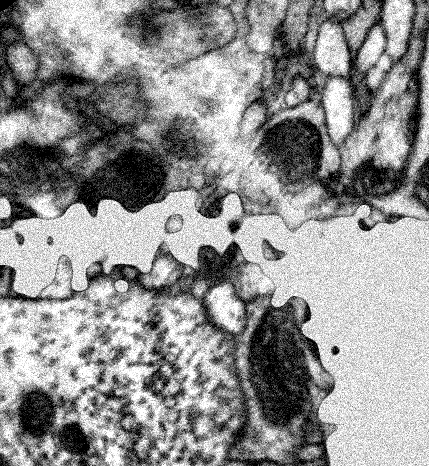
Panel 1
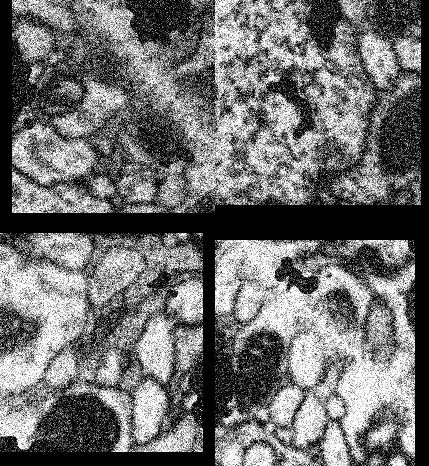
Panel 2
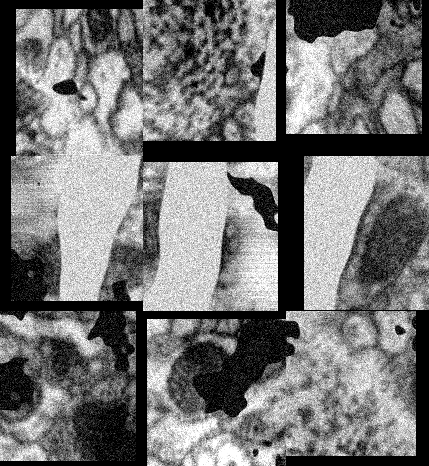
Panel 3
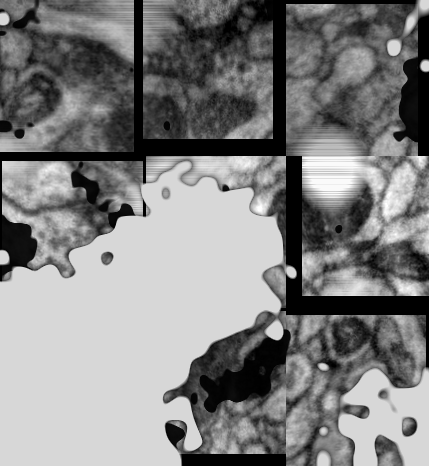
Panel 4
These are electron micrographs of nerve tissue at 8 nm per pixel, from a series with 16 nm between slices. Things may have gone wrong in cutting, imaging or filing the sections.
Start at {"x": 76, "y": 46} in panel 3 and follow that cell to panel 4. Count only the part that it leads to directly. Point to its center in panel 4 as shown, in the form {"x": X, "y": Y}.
{"x": 314, "y": 347}

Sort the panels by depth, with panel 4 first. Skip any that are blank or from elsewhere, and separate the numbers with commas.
4, 1, 3, 2

